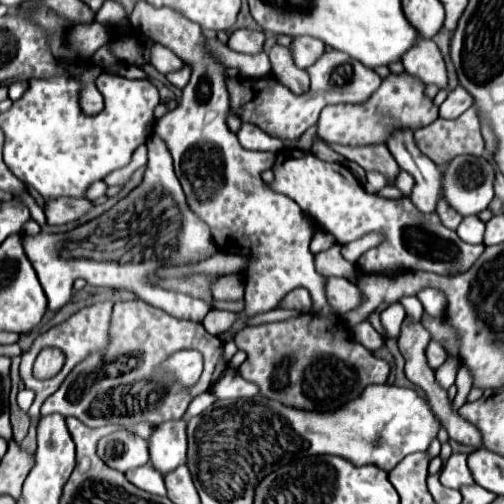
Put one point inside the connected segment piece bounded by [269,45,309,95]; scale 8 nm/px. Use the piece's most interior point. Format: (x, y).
(284, 68)

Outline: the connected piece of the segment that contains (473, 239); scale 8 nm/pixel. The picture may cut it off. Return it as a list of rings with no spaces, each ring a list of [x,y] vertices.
[[[465,217],[457,227],[457,235],[467,243],[483,243],[485,223],[479,217]]]

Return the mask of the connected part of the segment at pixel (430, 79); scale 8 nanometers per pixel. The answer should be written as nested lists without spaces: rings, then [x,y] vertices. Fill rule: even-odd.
[[[419,39],[413,51],[403,55],[403,67],[409,75],[421,79],[425,85],[437,85],[439,89],[447,89],[447,69],[441,57],[439,47],[431,39]]]

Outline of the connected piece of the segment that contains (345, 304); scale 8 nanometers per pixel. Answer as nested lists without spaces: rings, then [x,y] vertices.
[[[335,277],[331,283],[327,283],[327,295],[331,295],[331,305],[337,307],[341,315],[363,303],[363,293],[359,287],[343,277]]]

